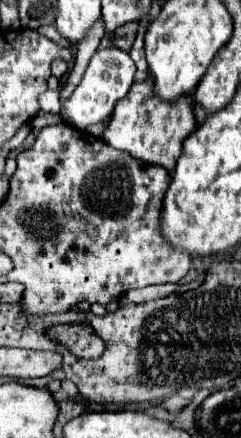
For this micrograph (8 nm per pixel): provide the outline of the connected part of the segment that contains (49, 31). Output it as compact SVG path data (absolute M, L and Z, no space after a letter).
M42 26L40 30L38 30L42 36L46 36L46 38L50 38L50 40L54 40L56 44L60 44L60 46L70 46L70 42L68 40L64 40L58 32L56 32L56 28L54 26Z

